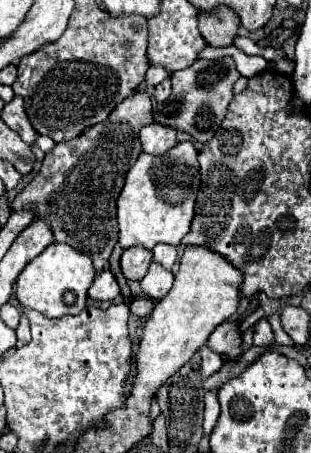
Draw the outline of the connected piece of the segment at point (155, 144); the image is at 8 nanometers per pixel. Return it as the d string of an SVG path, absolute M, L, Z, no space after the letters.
M147 124L141 132L139 132L143 150L147 154L165 154L167 150L171 150L177 144L177 132L169 126L163 124Z

